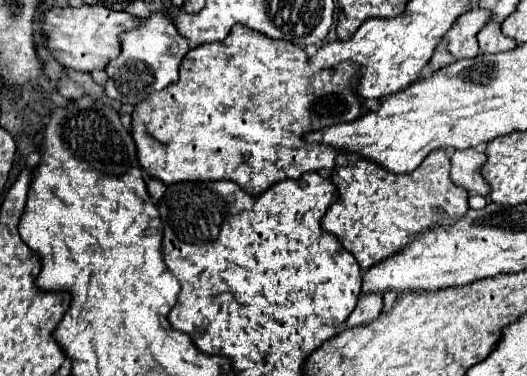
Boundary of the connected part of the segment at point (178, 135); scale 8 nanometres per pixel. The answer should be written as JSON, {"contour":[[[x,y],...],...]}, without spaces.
{"contour":[[[233,26],[233,30],[229,32],[229,36],[221,42],[213,42],[213,44],[201,44],[193,50],[189,50],[179,66],[179,80],[173,86],[167,86],[161,92],[153,92],[149,94],[141,104],[135,106],[133,110],[133,126],[131,126],[131,134],[133,140],[137,144],[137,154],[139,154],[139,164],[141,168],[155,180],[161,180],[163,184],[171,186],[177,182],[207,182],[207,180],[231,180],[237,182],[237,186],[241,186],[245,192],[249,192],[251,196],[259,196],[261,192],[265,192],[267,188],[271,188],[273,184],[287,180],[287,178],[301,178],[301,174],[305,172],[317,172],[321,168],[333,168],[335,166],[335,156],[339,154],[335,148],[329,148],[325,144],[309,144],[303,140],[305,132],[311,130],[321,130],[325,126],[333,126],[333,124],[341,124],[341,122],[353,122],[357,116],[363,114],[361,108],[361,98],[357,98],[355,90],[353,90],[353,82],[357,80],[357,72],[359,66],[353,62],[341,62],[337,68],[331,70],[309,70],[307,64],[307,54],[299,48],[293,46],[289,42],[277,42],[271,38],[265,38],[263,34],[253,34],[253,30],[245,30],[245,26]]]}

